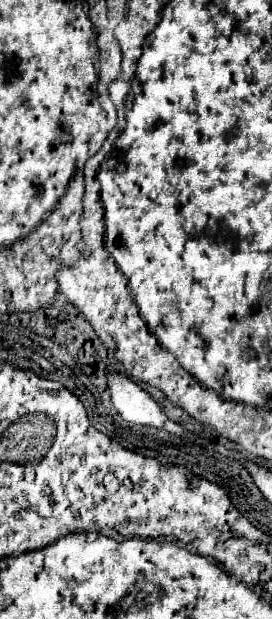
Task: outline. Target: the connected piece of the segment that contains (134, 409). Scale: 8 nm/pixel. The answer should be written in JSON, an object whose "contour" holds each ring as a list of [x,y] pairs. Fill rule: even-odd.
{"contour":[[[110,376],[108,386],[110,386],[110,394],[112,394],[112,404],[126,422],[154,426],[160,430],[168,430],[170,434],[176,434],[176,436],[184,434],[184,428],[180,424],[168,420],[166,414],[162,412],[162,408],[150,398],[150,394],[144,392],[130,378]]]}

